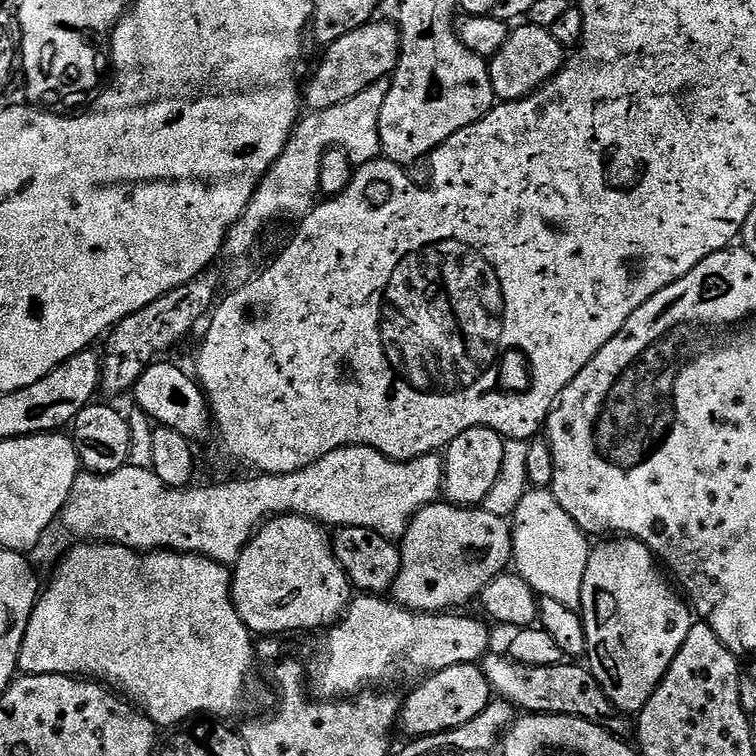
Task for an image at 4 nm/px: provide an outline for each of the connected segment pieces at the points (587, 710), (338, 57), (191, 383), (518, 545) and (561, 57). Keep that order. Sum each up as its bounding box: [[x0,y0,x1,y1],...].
[[482,654,628,734],[302,19,400,112],[134,362,210,442],[510,488,590,609],[488,22,566,101]]

